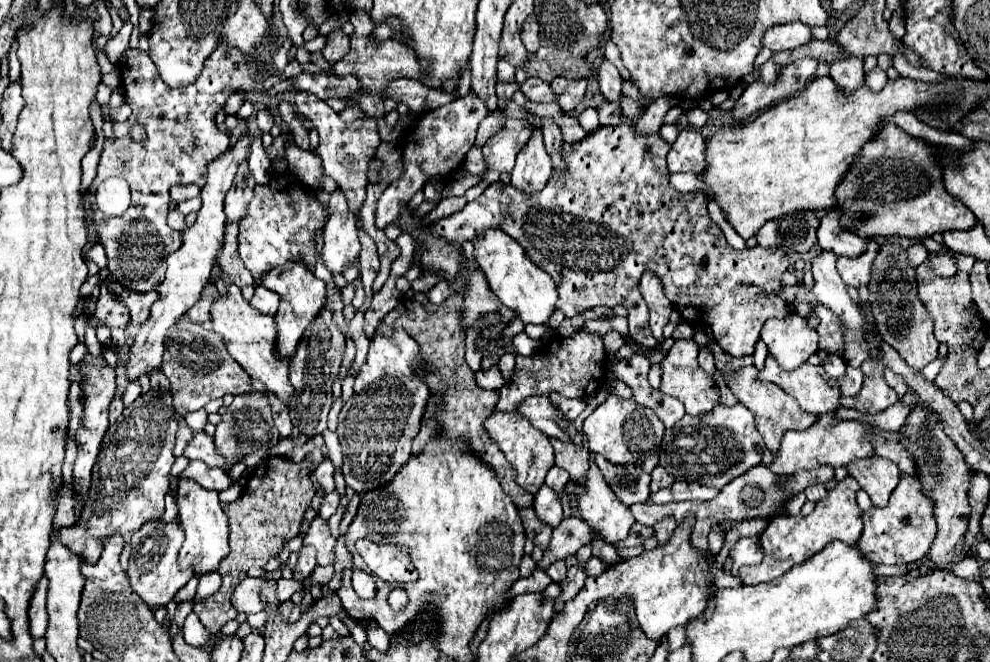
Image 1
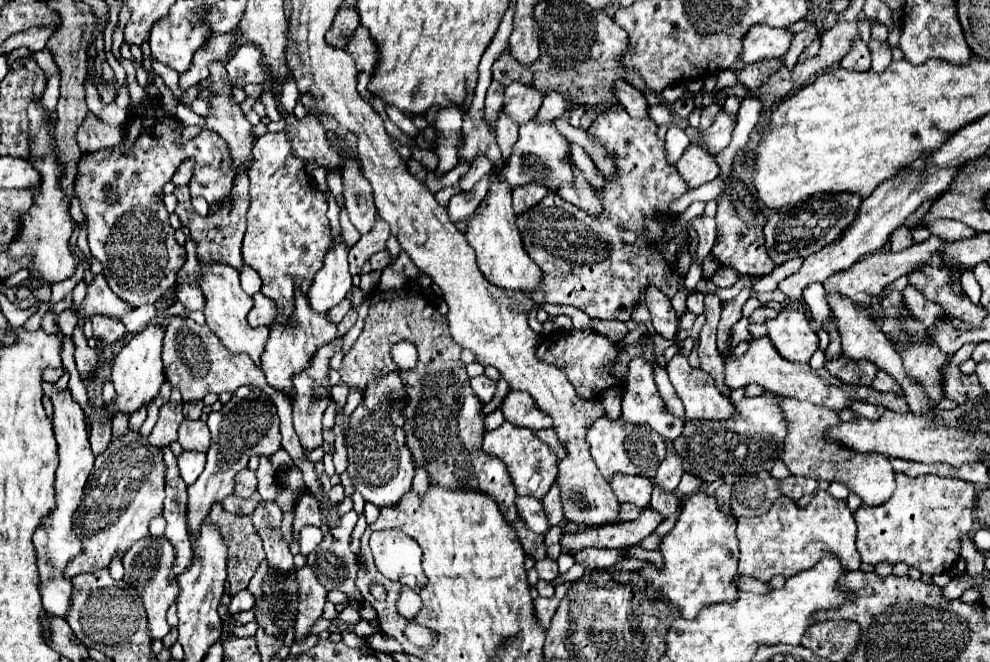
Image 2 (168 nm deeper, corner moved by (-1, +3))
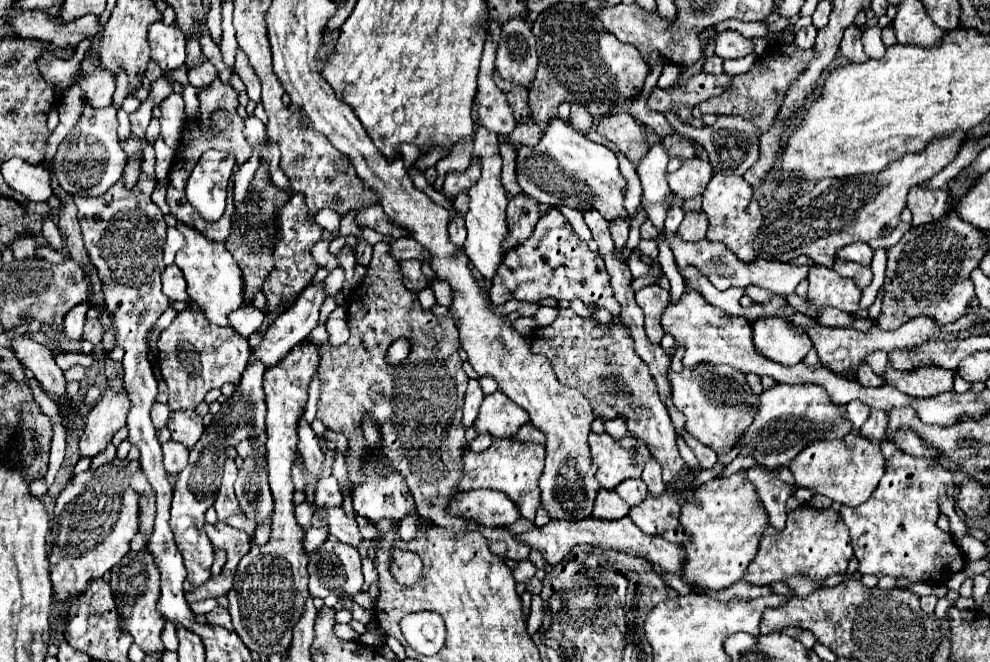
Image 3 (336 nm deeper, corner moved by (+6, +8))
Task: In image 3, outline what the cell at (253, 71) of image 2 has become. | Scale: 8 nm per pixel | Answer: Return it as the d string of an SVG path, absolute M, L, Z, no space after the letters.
M205 61L205 65L197 69L189 69L189 83L197 89L201 89L203 85L209 85L213 79L217 79L217 69L209 61Z

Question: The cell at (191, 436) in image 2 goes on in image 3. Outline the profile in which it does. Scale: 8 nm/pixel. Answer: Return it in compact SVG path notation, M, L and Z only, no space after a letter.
M173 411L167 427L171 431L171 439L183 443L189 449L203 435L203 419L195 411Z

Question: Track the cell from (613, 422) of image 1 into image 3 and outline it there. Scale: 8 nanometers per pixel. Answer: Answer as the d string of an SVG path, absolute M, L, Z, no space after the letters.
M589 433L593 463L597 465L597 481L603 489L615 489L625 479L639 479L651 453L649 447L631 435L613 439L609 433Z

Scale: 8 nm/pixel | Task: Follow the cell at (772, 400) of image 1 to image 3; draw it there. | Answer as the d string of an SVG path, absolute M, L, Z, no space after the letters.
M847 433L843 439L823 439L809 443L789 463L789 469L799 487L813 489L815 493L831 497L833 501L857 507L871 497L873 489L877 489L879 479L885 473L885 457L877 443L869 441L867 437L861 437L859 433Z

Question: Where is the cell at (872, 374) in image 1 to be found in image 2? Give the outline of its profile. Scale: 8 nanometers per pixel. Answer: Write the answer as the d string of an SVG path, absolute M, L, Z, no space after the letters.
M850 402L850 408L856 412L856 414L860 414L860 416L864 416L864 418L880 418L882 414L884 414L884 406L870 406L870 404L866 404L866 402Z

